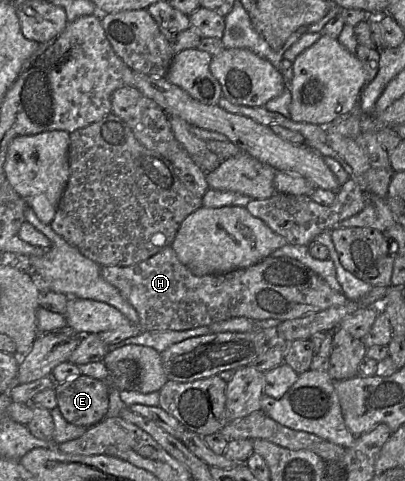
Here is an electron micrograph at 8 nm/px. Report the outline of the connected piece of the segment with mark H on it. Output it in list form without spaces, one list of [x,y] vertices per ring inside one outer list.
[[[167,246],[131,266],[102,266],[101,274],[135,308],[137,325],[142,332],[189,330],[234,317],[283,322],[340,306],[349,300],[344,293],[333,290],[320,275],[289,257],[269,256],[246,268],[198,276]]]

